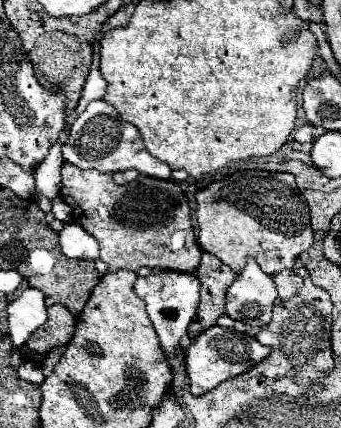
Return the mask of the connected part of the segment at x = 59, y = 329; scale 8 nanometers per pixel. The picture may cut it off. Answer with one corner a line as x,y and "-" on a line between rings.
51,305
47,313
49,313
47,323
33,331
33,335
25,343
31,351
47,353
53,347
71,341
71,335
75,331
75,317
69,313
69,309
61,305

